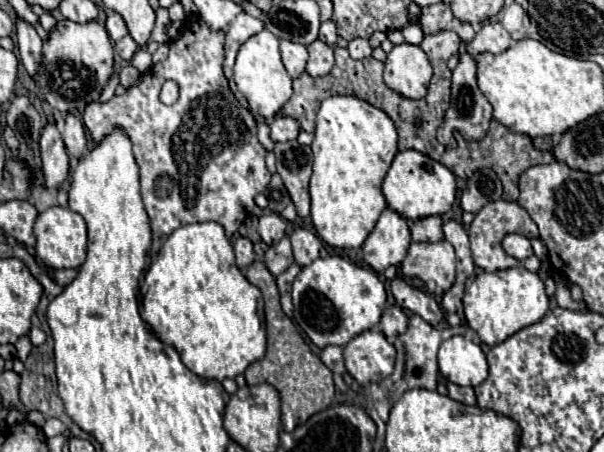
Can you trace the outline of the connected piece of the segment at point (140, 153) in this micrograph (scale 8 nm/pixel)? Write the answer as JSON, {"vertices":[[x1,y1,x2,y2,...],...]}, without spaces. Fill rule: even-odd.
{"vertices":[[187,19,179,37,169,43,169,55,165,61,153,65,143,75,141,83,129,87,123,95,113,95,105,103,89,103,83,115,83,123,89,129,93,141,99,141,115,125,121,125,131,137,135,161,141,169,141,195,151,219,153,255,159,253,159,247,167,241,167,235,171,235,175,227,187,223,215,221,223,225,227,237,233,237,239,225,251,215,255,207,255,197,263,193,271,181,271,173,265,167,267,149,257,139,257,121,251,111,239,105,223,75,223,39,225,33,213,31,211,27,207,27,207,23,203,23,203,19],[169,79,179,85,179,99,173,105,163,105,159,99,159,91,163,87,163,81],[165,175,171,177,171,185,161,185,161,179]]}

